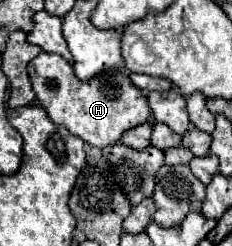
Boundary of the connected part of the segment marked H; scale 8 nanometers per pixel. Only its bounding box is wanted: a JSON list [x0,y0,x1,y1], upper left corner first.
[28,53,150,147]

